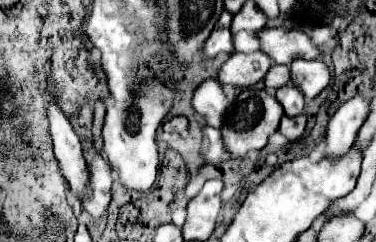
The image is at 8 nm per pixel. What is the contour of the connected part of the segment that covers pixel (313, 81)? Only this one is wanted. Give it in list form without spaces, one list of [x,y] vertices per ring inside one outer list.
[[[295,59],[291,65],[291,83],[305,95],[305,99],[317,97],[329,85],[329,69],[321,59],[303,61]]]

